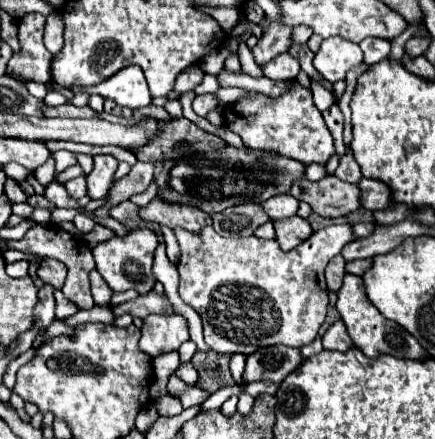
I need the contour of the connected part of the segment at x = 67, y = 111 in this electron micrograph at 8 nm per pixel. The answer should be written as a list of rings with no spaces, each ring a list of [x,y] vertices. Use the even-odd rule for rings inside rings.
[[[70,102],[68,104],[62,104],[62,106],[56,106],[56,108],[50,108],[50,106],[42,106],[42,114],[46,116],[64,116],[64,118],[98,118],[98,114],[94,110],[90,110],[88,106],[84,108],[76,108],[72,106]]]

